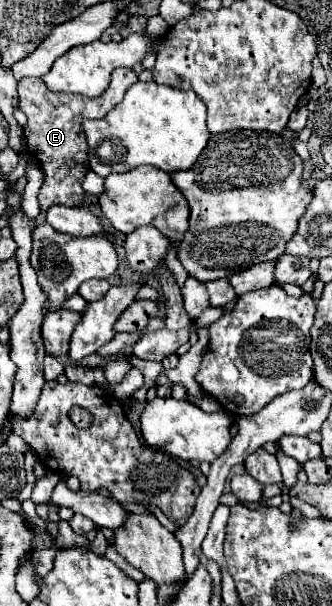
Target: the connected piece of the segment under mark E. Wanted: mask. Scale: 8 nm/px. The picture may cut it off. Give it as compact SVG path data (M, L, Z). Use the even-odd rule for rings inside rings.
M115 69L111 75L111 83L101 97L89 99L73 93L53 93L41 79L29 77L17 83L19 91L19 109L27 115L25 125L25 145L29 155L39 163L39 169L45 175L45 181L39 191L39 207L41 213L47 213L53 205L65 207L81 207L85 201L83 179L89 173L87 159L87 141L83 137L81 123L85 119L101 119L105 117L117 103L121 103L127 89L137 83L137 75L133 69Z

